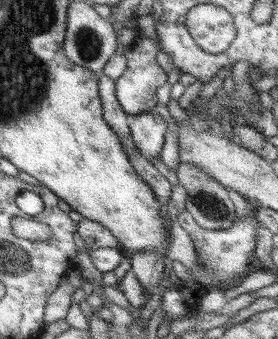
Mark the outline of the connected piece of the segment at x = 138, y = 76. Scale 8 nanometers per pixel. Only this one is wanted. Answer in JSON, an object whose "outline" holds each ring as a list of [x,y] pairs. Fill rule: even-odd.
{"outline":[[[142,34],[138,36],[138,40],[134,40],[132,50],[124,54],[124,58],[126,58],[126,70],[114,82],[114,94],[116,94],[116,104],[118,104],[120,112],[124,112],[128,116],[136,116],[136,114],[144,114],[144,112],[154,112],[154,106],[158,102],[156,88],[160,88],[160,86],[166,84],[166,74],[156,64],[154,56],[156,56],[154,42],[150,42]]]}

